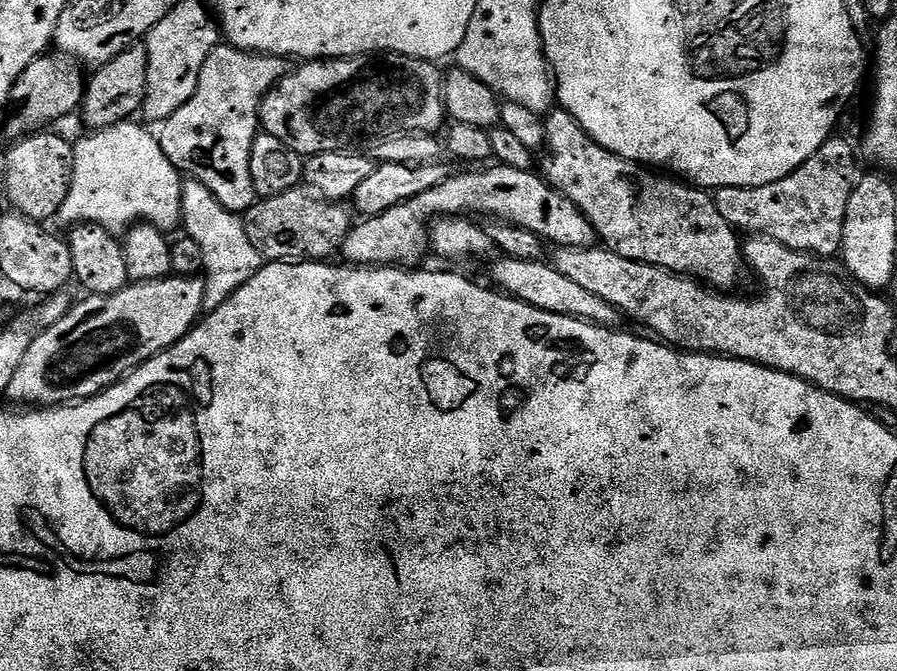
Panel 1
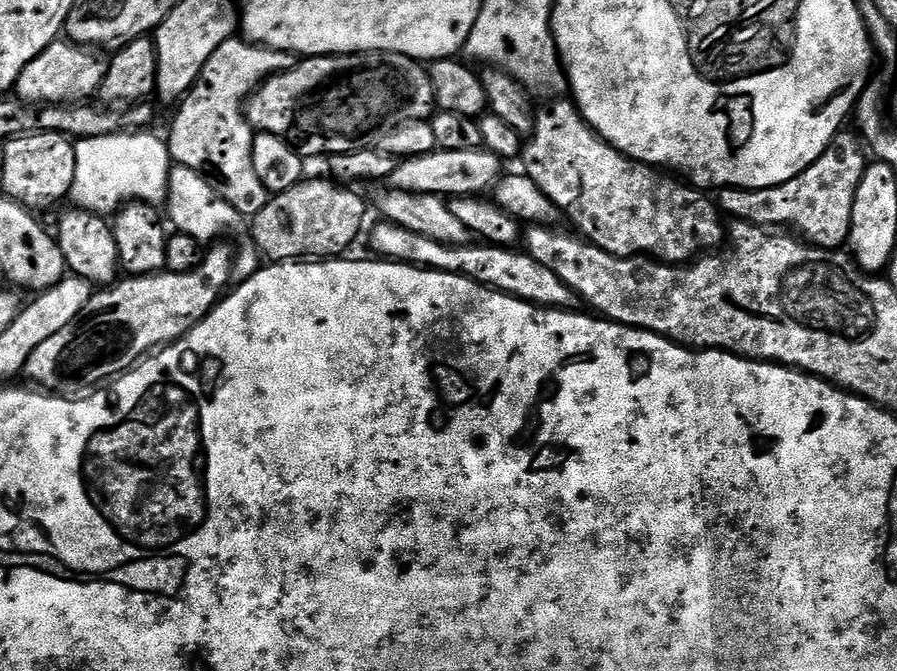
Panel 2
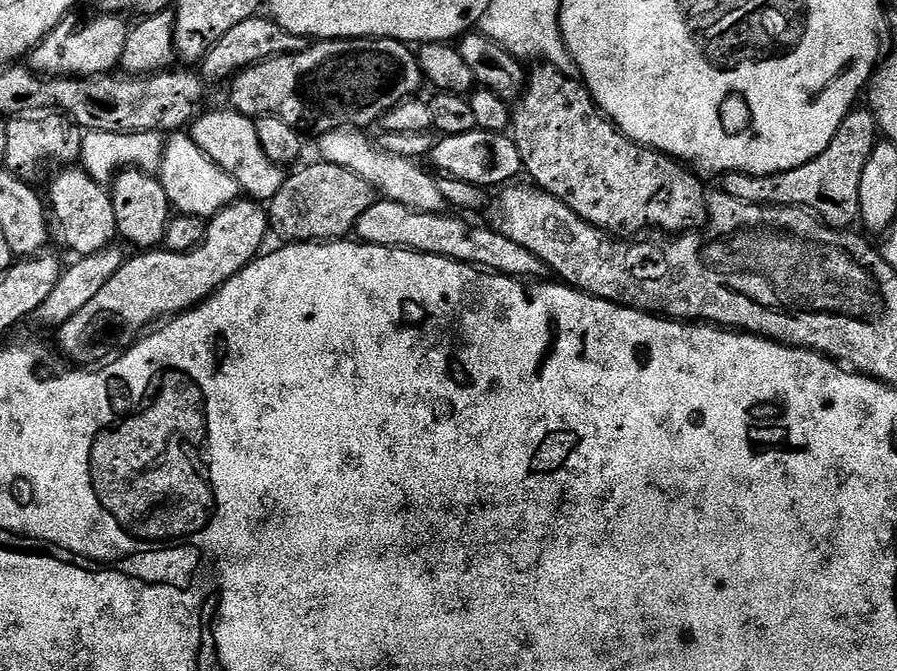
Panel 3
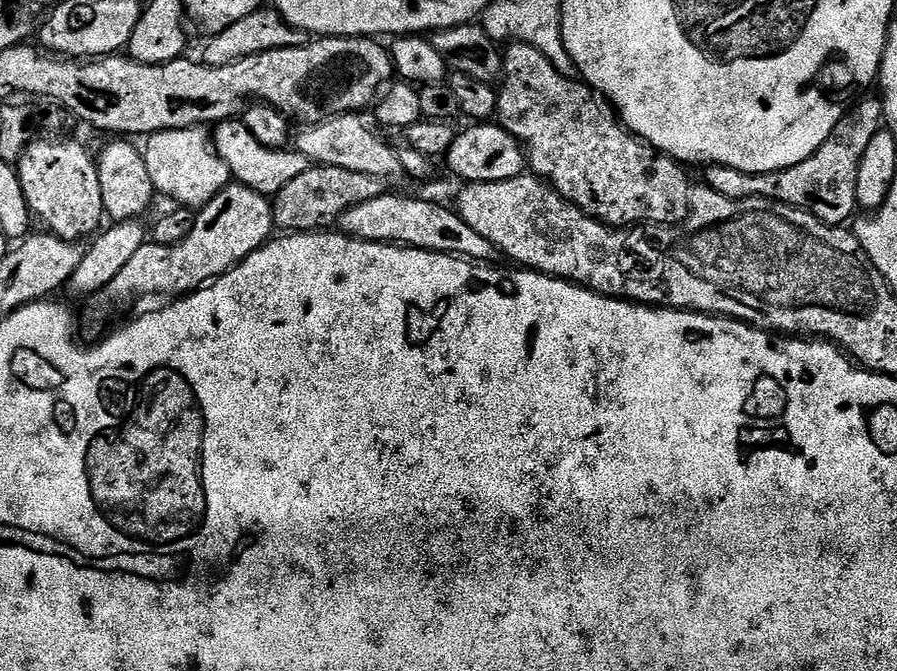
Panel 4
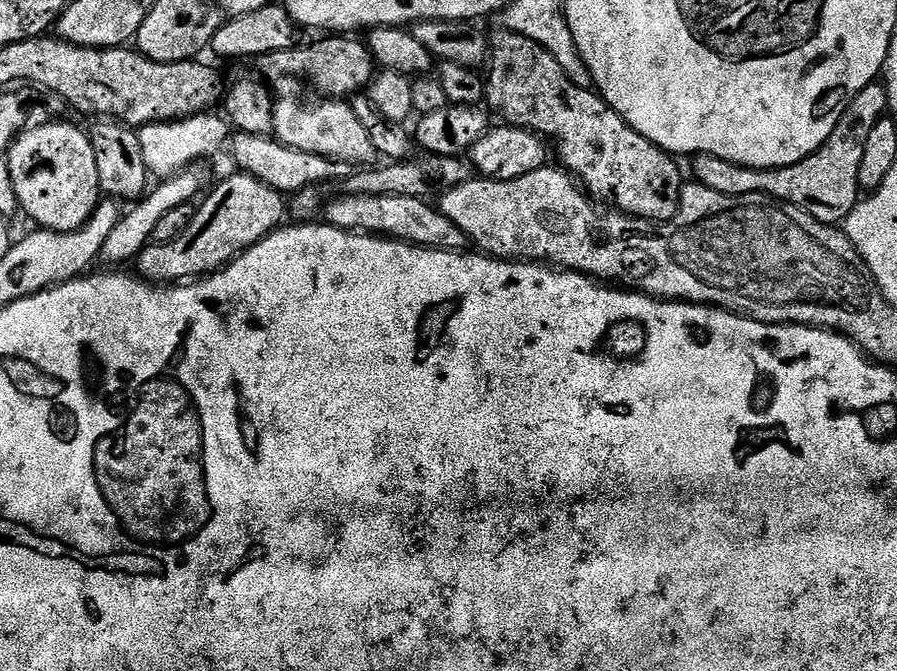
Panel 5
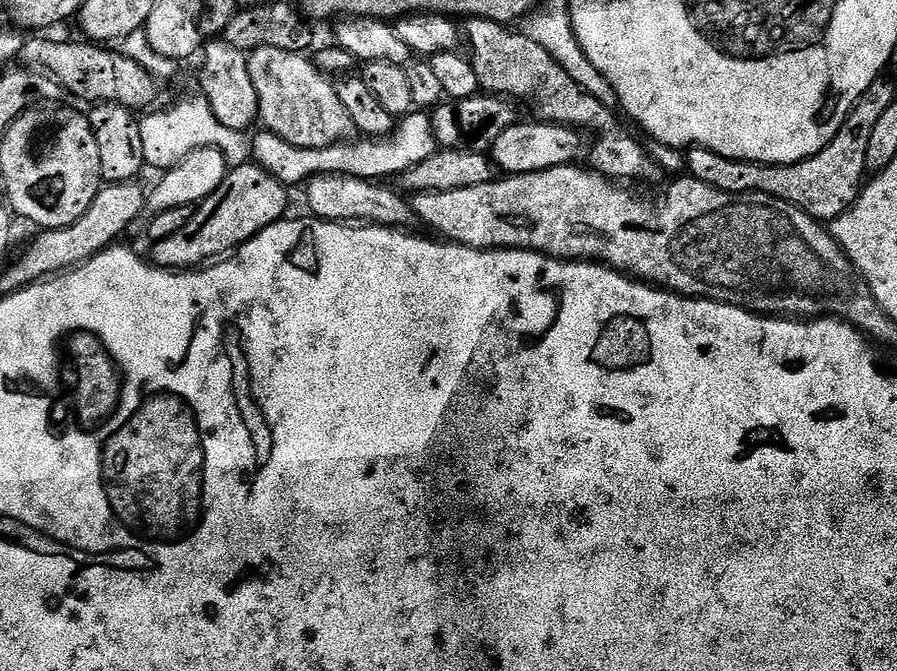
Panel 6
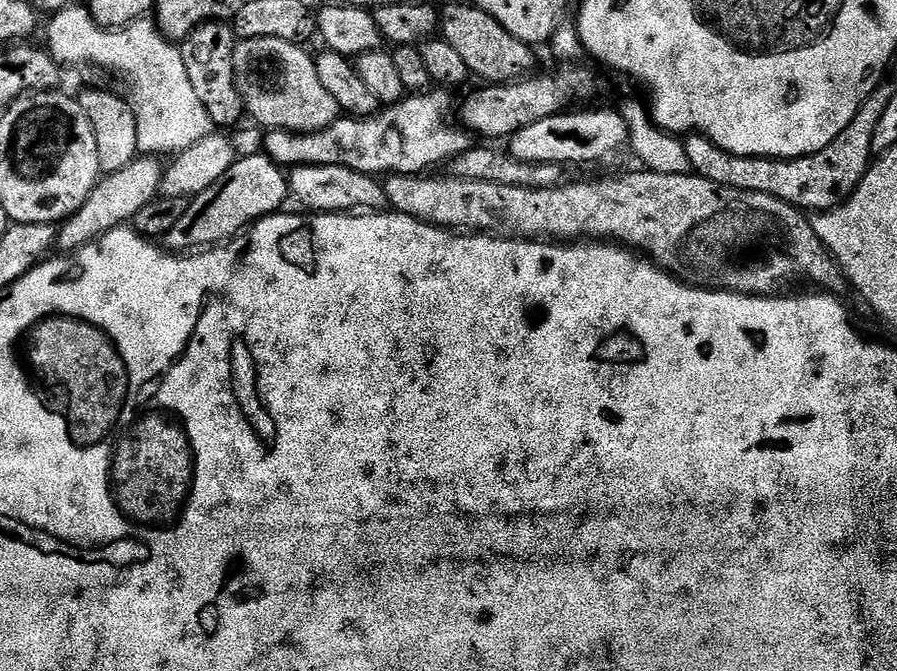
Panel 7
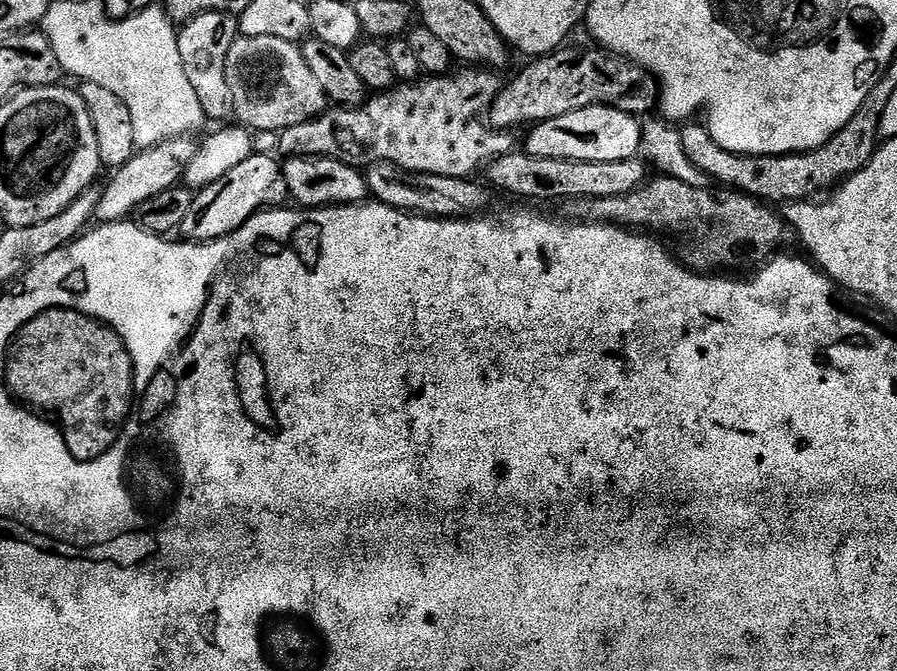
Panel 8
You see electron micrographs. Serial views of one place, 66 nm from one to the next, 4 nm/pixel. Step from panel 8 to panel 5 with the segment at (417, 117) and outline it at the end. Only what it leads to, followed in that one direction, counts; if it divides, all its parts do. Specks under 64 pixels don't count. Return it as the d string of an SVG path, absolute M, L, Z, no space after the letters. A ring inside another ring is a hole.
M236 132L231 137L231 142L232 152L236 155L235 167L241 173L266 182L266 186L282 194L295 194L309 186L322 186L326 180L341 179L340 181L343 181L354 172L351 163L330 160L327 156L304 152L300 148L288 148L272 136L255 136L249 132Z

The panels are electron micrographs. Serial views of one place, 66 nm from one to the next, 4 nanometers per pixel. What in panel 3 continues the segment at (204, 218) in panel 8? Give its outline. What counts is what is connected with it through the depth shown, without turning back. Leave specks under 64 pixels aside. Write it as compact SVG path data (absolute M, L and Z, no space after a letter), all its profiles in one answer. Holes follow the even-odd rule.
M240 198L207 221L204 238L194 250L144 250L133 260L132 257L125 259L118 274L114 274L74 318L59 325L61 350L72 359L73 365L103 365L121 350L131 348L145 330L165 318L175 318L195 308L213 296L230 277L251 264L265 247L264 228L265 209L251 199Z

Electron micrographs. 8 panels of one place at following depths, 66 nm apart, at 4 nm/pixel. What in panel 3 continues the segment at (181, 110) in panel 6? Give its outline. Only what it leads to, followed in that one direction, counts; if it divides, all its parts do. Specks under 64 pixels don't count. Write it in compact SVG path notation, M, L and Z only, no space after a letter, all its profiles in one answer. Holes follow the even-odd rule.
M186 134L173 135L165 143L164 155L158 165L158 179L169 205L181 216L211 218L233 203L238 192L235 180L209 160Z

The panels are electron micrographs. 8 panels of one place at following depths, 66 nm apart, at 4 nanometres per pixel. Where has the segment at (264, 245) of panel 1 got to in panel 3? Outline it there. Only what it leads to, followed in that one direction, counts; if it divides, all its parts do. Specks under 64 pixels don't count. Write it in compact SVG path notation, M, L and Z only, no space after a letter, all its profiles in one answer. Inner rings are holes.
M315 162L289 175L266 208L266 220L296 242L343 240L355 229L356 222L374 202L374 189L351 168Z

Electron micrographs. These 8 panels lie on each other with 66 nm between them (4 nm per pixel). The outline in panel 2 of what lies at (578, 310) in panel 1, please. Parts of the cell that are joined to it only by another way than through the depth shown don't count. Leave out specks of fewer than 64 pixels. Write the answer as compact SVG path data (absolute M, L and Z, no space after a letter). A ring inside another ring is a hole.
M383 223L374 225L372 233L368 236L368 244L376 251L373 253L377 257L387 258L393 262L415 264L422 268L435 268L437 272L453 272L459 276L470 278L479 284L485 284L487 288L494 288L498 292L505 292L508 296L516 296L528 304L538 304L541 308L572 310L577 307L578 297L576 292L570 290L570 286L566 286L562 282L562 278L558 278L558 274L554 274L554 270L546 270L546 266L542 266L542 262L538 262L533 256L528 255L527 251L520 250L520 252L512 252L516 250L508 246L493 246L487 242L443 244L440 240L412 232L402 224Z

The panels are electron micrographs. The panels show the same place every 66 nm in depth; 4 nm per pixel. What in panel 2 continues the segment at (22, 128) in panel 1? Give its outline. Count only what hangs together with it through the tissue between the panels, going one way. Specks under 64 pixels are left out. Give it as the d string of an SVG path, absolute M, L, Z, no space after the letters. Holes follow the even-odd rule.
M57 38L18 74L15 95L29 106L72 106L87 101L92 98L88 96L99 93L108 69L107 63L95 55L99 56L67 38Z

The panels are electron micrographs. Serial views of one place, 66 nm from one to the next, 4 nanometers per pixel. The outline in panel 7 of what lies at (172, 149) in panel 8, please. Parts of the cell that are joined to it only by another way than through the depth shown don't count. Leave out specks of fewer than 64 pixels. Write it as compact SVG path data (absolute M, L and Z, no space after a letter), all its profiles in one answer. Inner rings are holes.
M137 158L117 172L101 175L90 198L63 223L58 232L58 248L61 253L72 254L76 249L99 240L110 230L125 227L135 221L138 210L160 196L160 183L164 177L165 165L156 158Z

